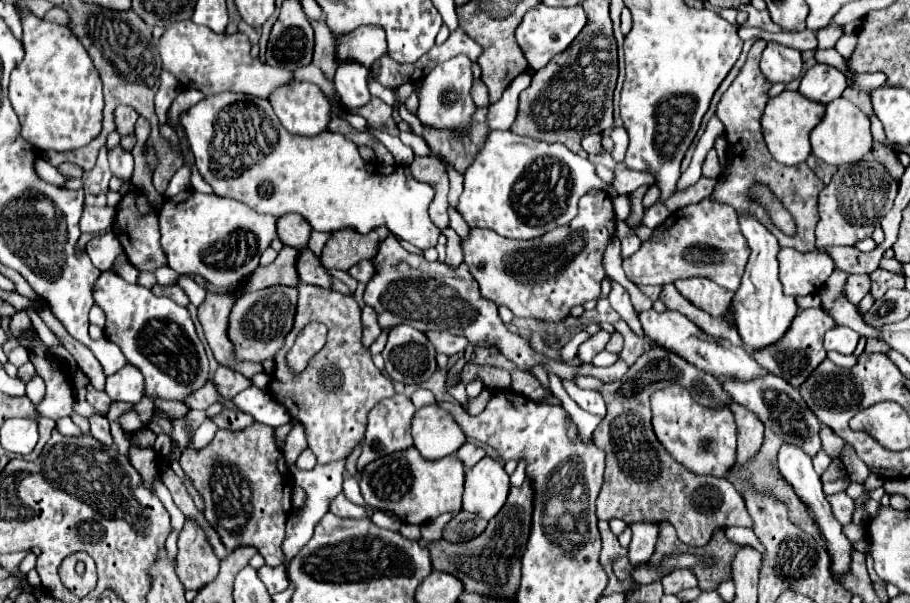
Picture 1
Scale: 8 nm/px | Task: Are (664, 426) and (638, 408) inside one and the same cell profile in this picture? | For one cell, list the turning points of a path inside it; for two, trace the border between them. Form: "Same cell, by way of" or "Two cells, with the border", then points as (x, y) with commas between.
Two cells, with the border (679, 463), (673, 460), (671, 455), (668, 455), (665, 447), (657, 440), (653, 425), (651, 424), (650, 409), (650, 395), (655, 390), (674, 385)

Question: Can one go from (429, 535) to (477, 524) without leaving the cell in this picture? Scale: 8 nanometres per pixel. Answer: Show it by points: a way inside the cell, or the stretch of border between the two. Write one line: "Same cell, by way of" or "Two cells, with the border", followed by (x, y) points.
Two cells, with the border (442, 539), (444, 527), (456, 516), (457, 512)

